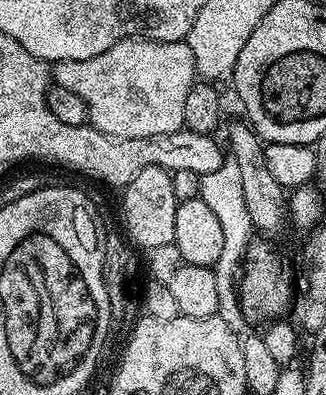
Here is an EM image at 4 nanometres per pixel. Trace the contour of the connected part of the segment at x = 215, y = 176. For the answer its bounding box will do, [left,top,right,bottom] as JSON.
[199,158,254,332]

